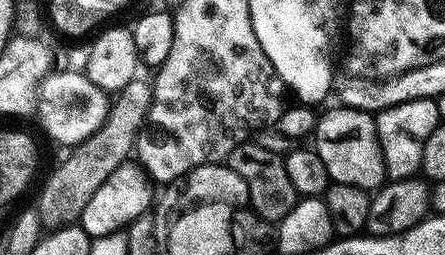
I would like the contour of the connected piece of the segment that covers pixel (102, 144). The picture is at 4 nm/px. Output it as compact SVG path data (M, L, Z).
M144 79L132 81L127 87L112 98L107 119L86 141L80 141L78 145L72 146L68 150L69 157L65 157L53 169L53 174L45 181L45 186L41 189L41 202L36 202L36 209L41 214L42 226L50 230L61 228L62 225L72 225L80 222L83 215L83 207L95 196L95 191L99 191L99 186L115 171L115 167L126 164L134 156L137 147L137 136L145 128L150 110L155 104L153 89Z

